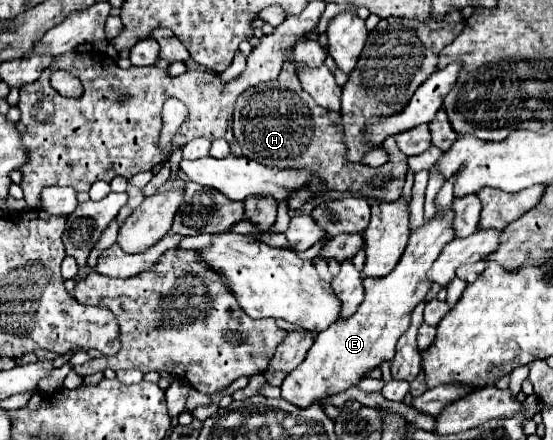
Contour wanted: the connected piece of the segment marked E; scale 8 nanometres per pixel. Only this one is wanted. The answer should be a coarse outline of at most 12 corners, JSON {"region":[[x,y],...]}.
{"region":[[451,211],[367,279],[349,319],[317,335],[281,397],[311,407],[355,387],[407,331],[455,237]]}

